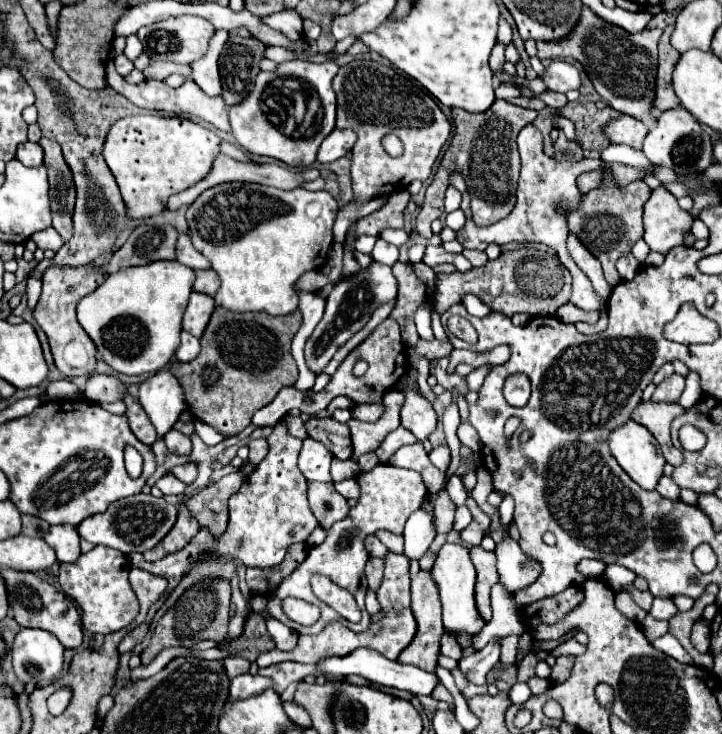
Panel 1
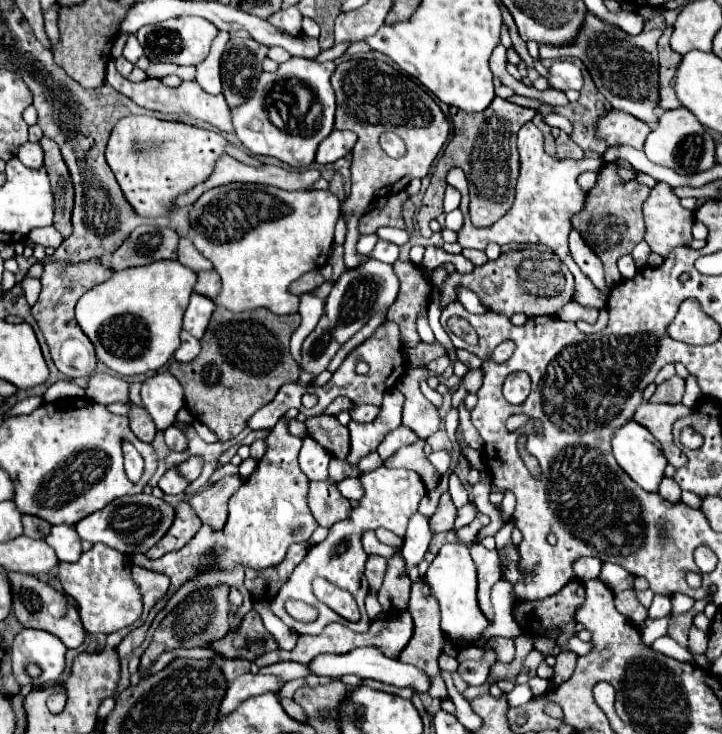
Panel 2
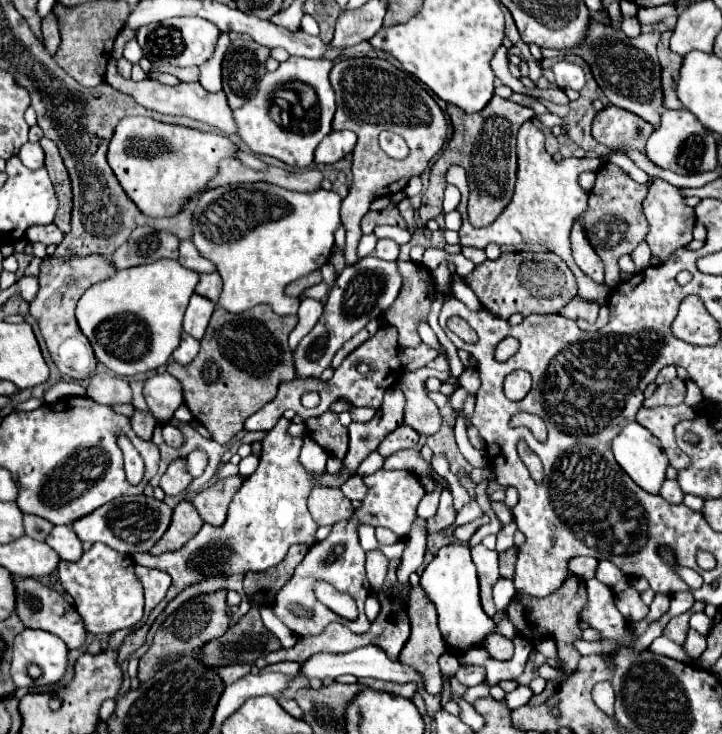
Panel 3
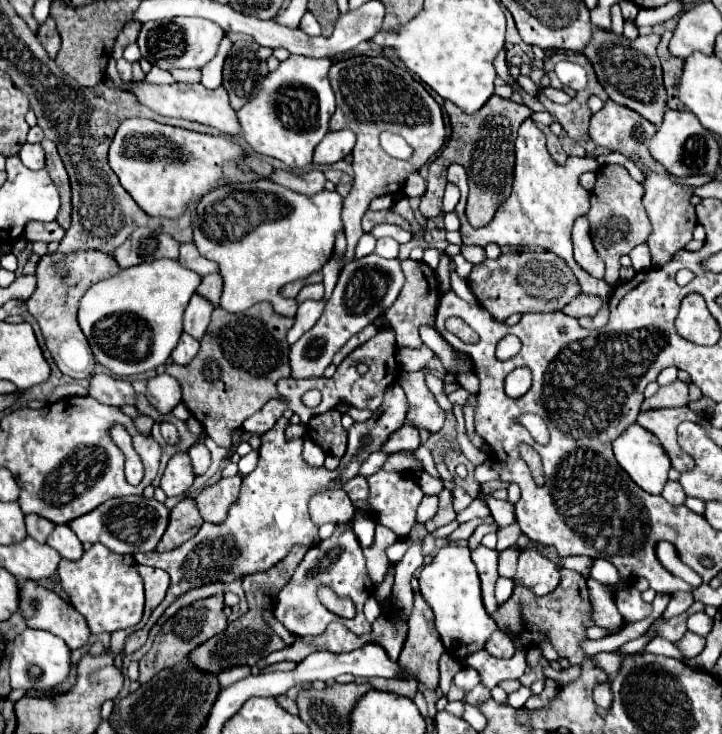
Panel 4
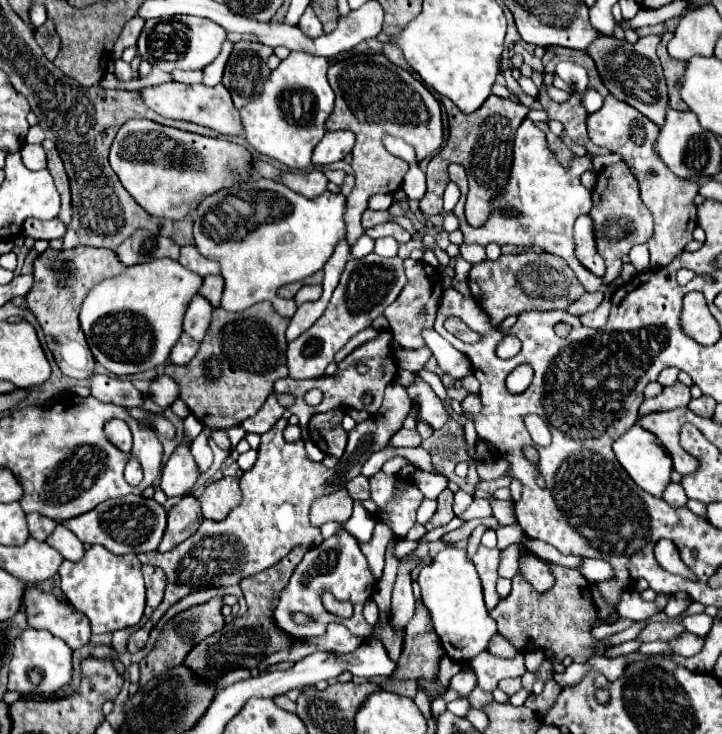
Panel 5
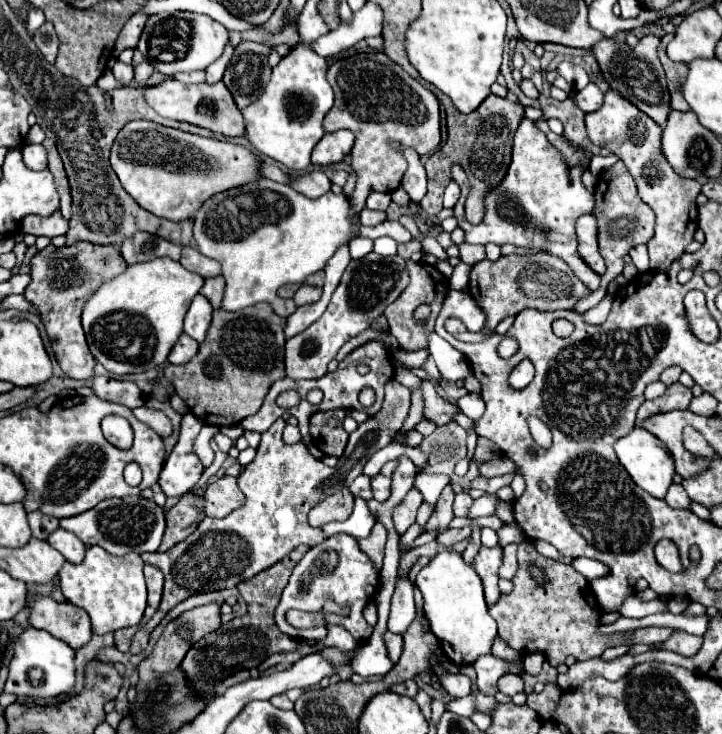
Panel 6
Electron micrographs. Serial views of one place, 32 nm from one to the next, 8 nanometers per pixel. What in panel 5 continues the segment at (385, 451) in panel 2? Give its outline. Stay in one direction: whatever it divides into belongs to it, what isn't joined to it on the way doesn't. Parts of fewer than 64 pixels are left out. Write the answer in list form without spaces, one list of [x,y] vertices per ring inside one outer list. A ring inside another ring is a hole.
[[[402,428],[400,432],[396,432],[392,436],[390,446],[410,446],[410,448],[414,448],[414,446],[420,446],[420,442],[422,442],[422,438],[420,438],[420,434],[416,430]]]

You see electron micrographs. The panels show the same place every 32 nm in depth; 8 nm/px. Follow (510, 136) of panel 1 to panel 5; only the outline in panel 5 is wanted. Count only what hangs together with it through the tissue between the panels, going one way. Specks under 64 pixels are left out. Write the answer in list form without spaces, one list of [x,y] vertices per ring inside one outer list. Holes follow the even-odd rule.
[[[440,96],[440,102],[444,104],[446,114],[448,114],[450,136],[448,136],[446,146],[428,160],[428,166],[426,166],[428,192],[420,200],[420,210],[428,216],[442,212],[442,194],[448,184],[448,164],[458,162],[466,166],[466,174],[470,182],[470,198],[474,196],[474,226],[482,226],[490,212],[488,202],[492,194],[498,194],[508,180],[508,172],[512,166],[514,134],[520,122],[526,118],[528,108],[522,106],[520,102],[512,102],[512,100],[498,98],[498,96],[488,96],[488,100],[476,112],[464,114],[446,96]]]

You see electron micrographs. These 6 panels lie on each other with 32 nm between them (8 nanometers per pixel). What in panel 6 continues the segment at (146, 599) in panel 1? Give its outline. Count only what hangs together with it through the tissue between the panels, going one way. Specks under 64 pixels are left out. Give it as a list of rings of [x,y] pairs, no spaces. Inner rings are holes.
[[[144,566],[144,576],[146,576],[146,584],[148,584],[148,608],[150,608],[150,618],[152,618],[160,604],[160,598],[162,598],[164,576],[162,576],[160,568],[156,568],[156,566]]]

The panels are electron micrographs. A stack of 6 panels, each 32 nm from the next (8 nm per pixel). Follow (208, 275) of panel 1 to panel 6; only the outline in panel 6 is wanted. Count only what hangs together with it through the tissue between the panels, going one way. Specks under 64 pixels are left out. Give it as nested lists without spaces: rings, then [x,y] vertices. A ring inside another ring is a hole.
[[[222,276],[208,278],[208,280],[204,282],[200,294],[204,294],[214,308],[220,308],[220,306],[222,306],[222,298],[224,298],[224,278],[222,278]]]

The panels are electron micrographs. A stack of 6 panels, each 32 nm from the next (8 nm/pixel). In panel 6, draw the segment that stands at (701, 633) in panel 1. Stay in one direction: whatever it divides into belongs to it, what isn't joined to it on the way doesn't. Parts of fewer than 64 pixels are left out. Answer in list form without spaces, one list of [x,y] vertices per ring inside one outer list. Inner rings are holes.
[[[676,630],[666,642],[660,642],[656,644],[658,650],[672,650],[672,652],[678,652],[682,656],[694,656],[702,646],[702,638],[700,636],[692,636],[688,632],[682,632],[682,630]]]

